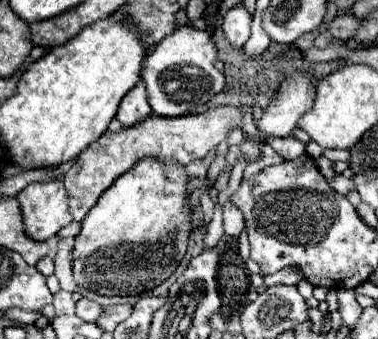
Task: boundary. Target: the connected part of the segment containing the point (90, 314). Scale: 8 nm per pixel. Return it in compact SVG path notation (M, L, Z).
M79 299L77 301L77 315L85 321L97 321L99 315L101 315L101 305L89 301L89 299Z

